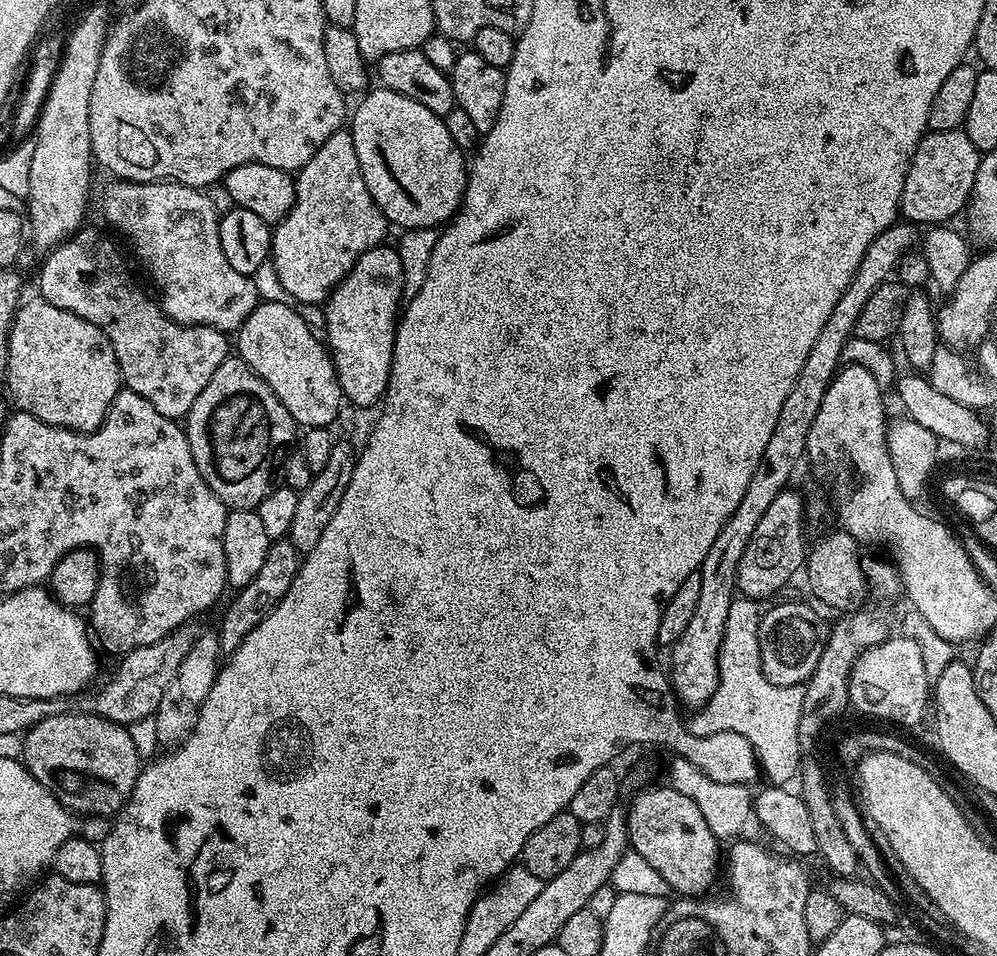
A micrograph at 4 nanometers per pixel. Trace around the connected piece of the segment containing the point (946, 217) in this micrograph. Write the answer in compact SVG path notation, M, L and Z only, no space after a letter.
M961 129L925 132L914 150L914 158L902 186L900 216L916 226L944 226L952 222L959 212L961 215L965 211L972 196L981 155Z

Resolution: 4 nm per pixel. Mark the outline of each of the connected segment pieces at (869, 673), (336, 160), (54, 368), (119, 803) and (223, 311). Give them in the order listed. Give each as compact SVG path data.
M892 634L878 647L863 652L848 676L848 703L862 715L876 720L918 723L930 708L930 677L918 644L903 634Z
M341 130L330 134L330 138L326 138L326 142L322 142L322 146L318 146L318 154L314 154L314 158L310 158L310 162L306 162L306 166L300 169L298 175L295 177L296 181L296 201L290 210L290 214L285 220L280 221L275 225L272 233L272 251L270 253L270 268L276 271L276 280L284 287L284 292L291 298L297 305L300 304L317 304L323 305L328 297L332 294L332 289L337 284L341 284L344 276L354 266L354 262L358 262L358 258L362 254L366 254L366 250L377 247L381 243L380 240L384 236L384 231L390 228L387 220L385 220L382 210L374 202L374 198L370 194L370 190L366 190L366 182L362 178L362 166L358 166L358 153L354 151L354 138L351 131Z
M33 298L21 303L12 323L6 387L12 395L11 403L16 403L19 411L34 414L34 418L50 426L69 428L71 432L92 432L106 418L121 390L122 381L114 346L110 346L110 338L106 338L98 326L86 322L86 318L78 318L78 314L70 314L70 310L62 310L50 302Z
M79 710L42 718L23 733L22 763L73 812L105 818L115 817L127 804L142 767L141 756L125 725Z
M117 181L104 198L104 214L133 244L160 288L161 308L171 320L186 325L210 325L223 332L237 331L259 303L253 277L238 274L222 251L220 213L207 193L176 181Z

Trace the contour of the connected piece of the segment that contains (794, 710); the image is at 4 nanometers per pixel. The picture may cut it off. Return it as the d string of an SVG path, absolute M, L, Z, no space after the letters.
M747 598L733 599L730 606L730 614L726 614L726 630L722 634L722 646L720 647L720 677L718 686L703 708L695 713L690 720L690 731L693 736L713 736L723 732L742 734L746 742L756 752L756 761L765 780L772 786L788 786L799 777L802 763L802 749L800 735L798 734L798 718L802 718L802 702L804 701L804 689L799 684L794 686L778 686L766 678L766 674L760 665L760 617L762 604L759 600Z

